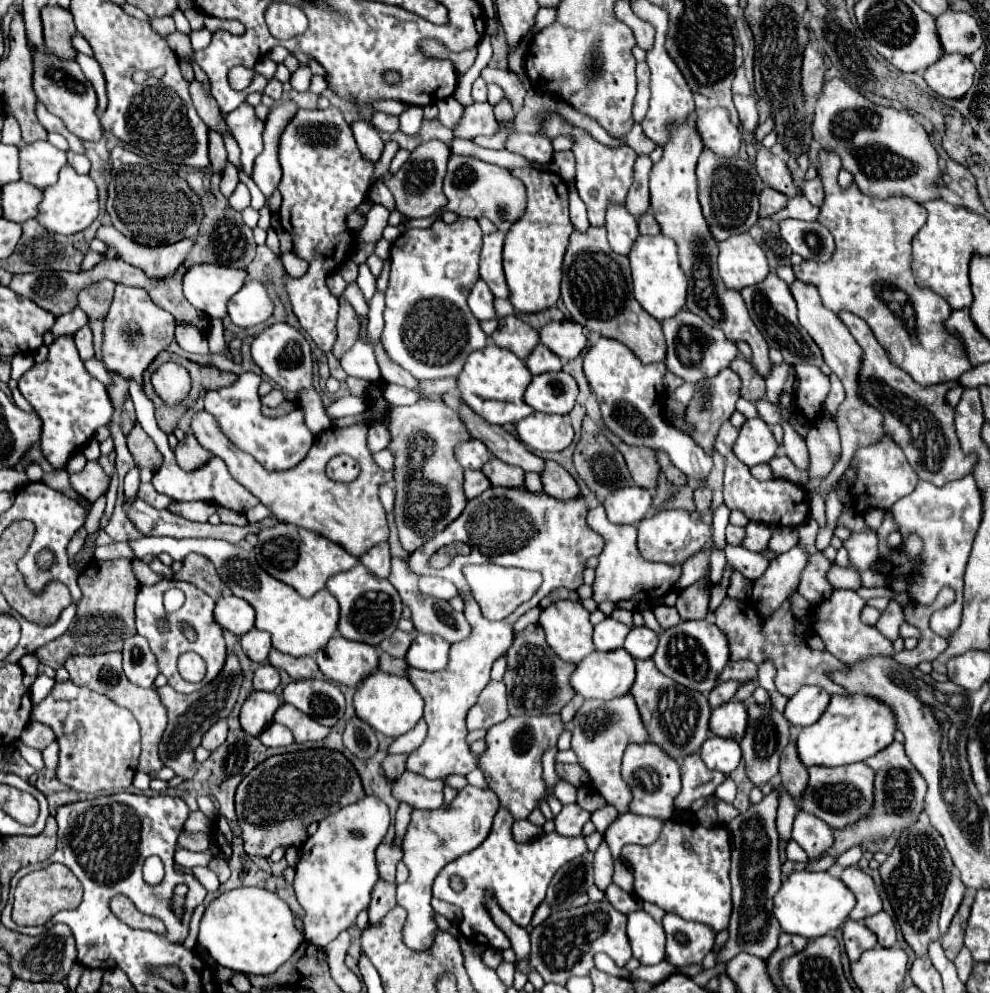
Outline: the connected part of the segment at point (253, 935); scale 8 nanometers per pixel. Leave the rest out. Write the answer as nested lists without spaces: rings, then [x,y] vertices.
[[[235,888],[207,906],[197,940],[219,966],[241,974],[273,974],[293,956],[303,934],[295,926],[291,908],[277,894],[263,888]]]

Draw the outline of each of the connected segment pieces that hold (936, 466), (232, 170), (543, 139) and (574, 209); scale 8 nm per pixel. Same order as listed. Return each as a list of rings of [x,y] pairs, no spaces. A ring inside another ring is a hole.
[[[839,312],[839,318],[865,352],[865,382],[859,382],[861,398],[881,412],[885,434],[905,452],[917,476],[933,482],[935,486],[945,486],[947,482],[967,476],[973,468],[973,458],[961,452],[953,430],[953,408],[945,402],[945,394],[957,386],[957,382],[943,382],[929,388],[917,384],[889,360],[887,352],[881,348],[865,320],[851,312]]]
[[[227,162],[225,174],[223,174],[223,178],[221,178],[221,192],[229,198],[229,196],[235,192],[237,184],[239,184],[239,172],[237,172],[237,168],[235,168],[231,162]]]
[[[513,120],[509,122],[497,122],[499,132],[507,130],[507,144],[505,148],[509,152],[517,152],[525,156],[531,162],[547,164],[553,158],[551,140],[547,136],[533,136],[533,134],[519,134],[513,130]]]
[[[571,188],[571,194],[569,194],[569,208],[571,208],[571,224],[573,224],[573,228],[577,232],[587,232],[587,228],[589,228],[587,210],[585,210],[585,204],[579,198],[575,188]]]

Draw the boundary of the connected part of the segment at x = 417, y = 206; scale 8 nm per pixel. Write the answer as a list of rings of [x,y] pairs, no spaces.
[[[439,140],[423,142],[421,146],[417,146],[411,152],[409,160],[403,164],[403,168],[397,174],[383,176],[383,182],[387,184],[387,188],[395,196],[397,210],[405,218],[423,218],[423,216],[435,214],[439,208],[445,206],[447,198],[441,190],[441,184],[443,184],[443,178],[445,178],[445,168],[447,168],[449,156],[451,156],[451,152],[443,142],[439,142]]]

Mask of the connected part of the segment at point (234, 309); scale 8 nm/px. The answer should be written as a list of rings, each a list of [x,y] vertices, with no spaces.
[[[247,278],[243,288],[229,300],[227,308],[235,326],[253,328],[271,318],[275,304],[263,282]]]

